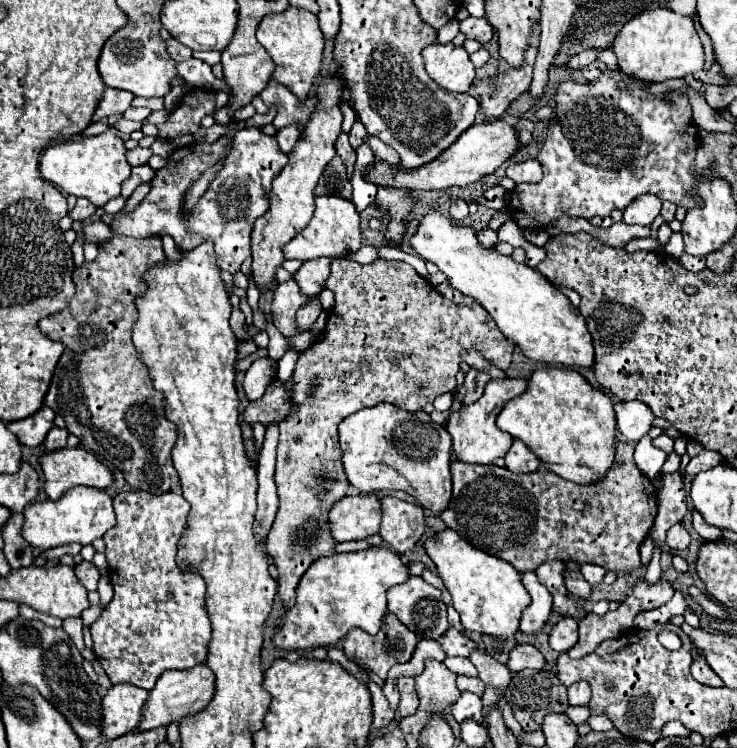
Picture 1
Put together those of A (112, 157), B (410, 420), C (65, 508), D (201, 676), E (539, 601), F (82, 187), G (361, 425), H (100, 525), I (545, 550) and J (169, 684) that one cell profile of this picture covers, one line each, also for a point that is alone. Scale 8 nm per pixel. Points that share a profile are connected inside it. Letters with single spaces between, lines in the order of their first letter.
A F
B G
C H
D J
E
I

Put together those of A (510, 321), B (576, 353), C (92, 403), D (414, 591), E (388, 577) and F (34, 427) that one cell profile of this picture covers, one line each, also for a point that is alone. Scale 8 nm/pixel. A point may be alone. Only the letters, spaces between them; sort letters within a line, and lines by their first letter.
A B
C
D
E
F

